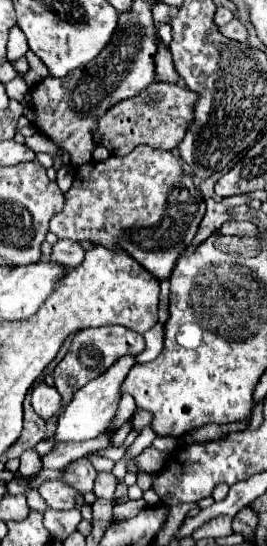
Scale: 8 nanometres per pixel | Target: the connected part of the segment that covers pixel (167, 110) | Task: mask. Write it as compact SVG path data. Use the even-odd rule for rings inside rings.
M154 82L146 90L142 90L138 98L118 102L114 110L106 112L106 116L98 124L98 130L94 132L96 144L106 146L114 156L126 156L140 144L158 150L172 150L184 138L192 122L196 100L198 96L194 92L188 92L182 82L176 86L162 86L160 82Z

